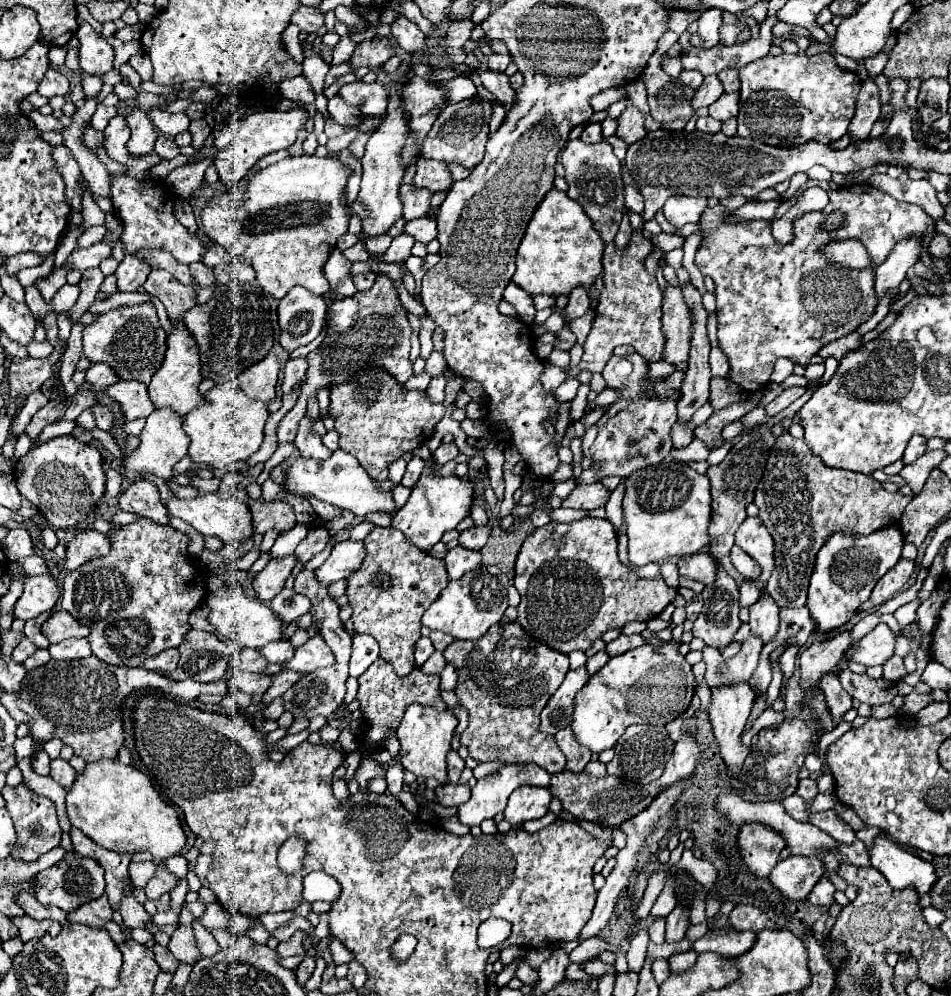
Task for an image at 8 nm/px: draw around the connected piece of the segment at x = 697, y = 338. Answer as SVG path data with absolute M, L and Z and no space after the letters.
M682 285L684 297L692 309L694 323L692 323L692 345L690 345L690 359L688 359L688 373L684 377L684 383L680 387L682 399L678 401L678 423L690 421L696 409L700 409L704 403L708 403L710 393L710 365L708 365L708 353L710 353L710 341L706 337L706 311L702 307L702 295L692 285Z

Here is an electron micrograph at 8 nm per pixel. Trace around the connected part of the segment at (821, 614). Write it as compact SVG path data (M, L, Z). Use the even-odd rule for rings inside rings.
M884 527L870 535L844 535L836 533L818 551L816 567L810 577L806 607L820 633L828 633L846 625L858 607L870 597L878 579L888 573L900 559L904 539L896 527Z

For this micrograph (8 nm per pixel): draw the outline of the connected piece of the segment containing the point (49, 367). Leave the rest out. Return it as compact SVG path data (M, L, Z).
M48 311L44 317L44 329L46 329L46 341L54 347L52 355L46 359L14 357L12 365L8 369L8 387L10 387L10 405L6 407L6 415L16 415L20 403L18 397L28 397L30 393L38 391L46 381L54 377L54 365L62 359L66 351L66 343L58 337L58 325L56 325L56 313Z

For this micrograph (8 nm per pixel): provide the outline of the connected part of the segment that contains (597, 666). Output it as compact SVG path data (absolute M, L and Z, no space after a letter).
M602 649L602 651L598 651L594 657L590 657L588 659L588 663L586 663L586 667L588 667L588 673L590 675L594 675L594 673L598 673L606 663L608 663L608 659L610 659L610 655L606 653L606 649Z

